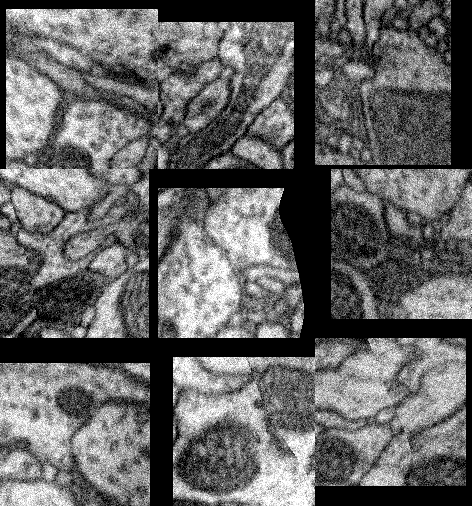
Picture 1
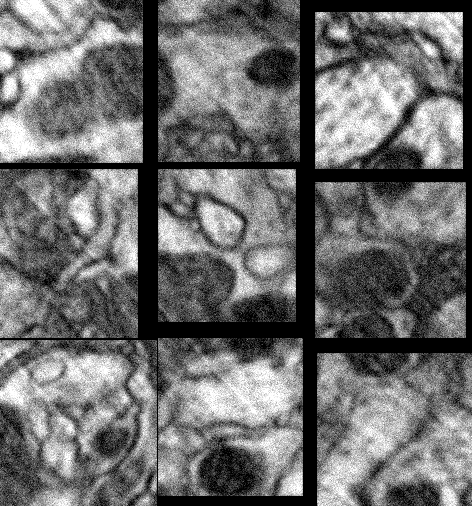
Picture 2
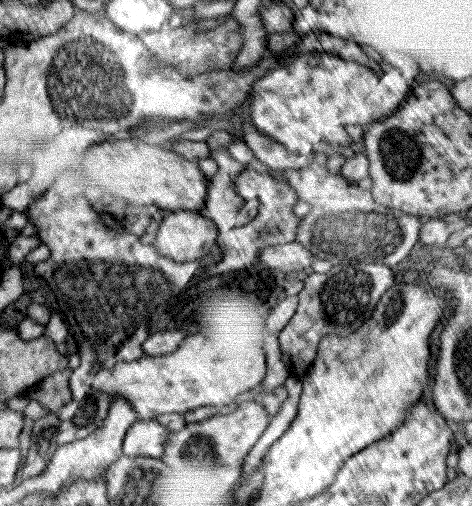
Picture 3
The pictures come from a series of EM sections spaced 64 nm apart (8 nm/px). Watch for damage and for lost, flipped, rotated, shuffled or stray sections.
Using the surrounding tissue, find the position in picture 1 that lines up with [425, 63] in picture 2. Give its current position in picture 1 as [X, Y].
[64, 69]

